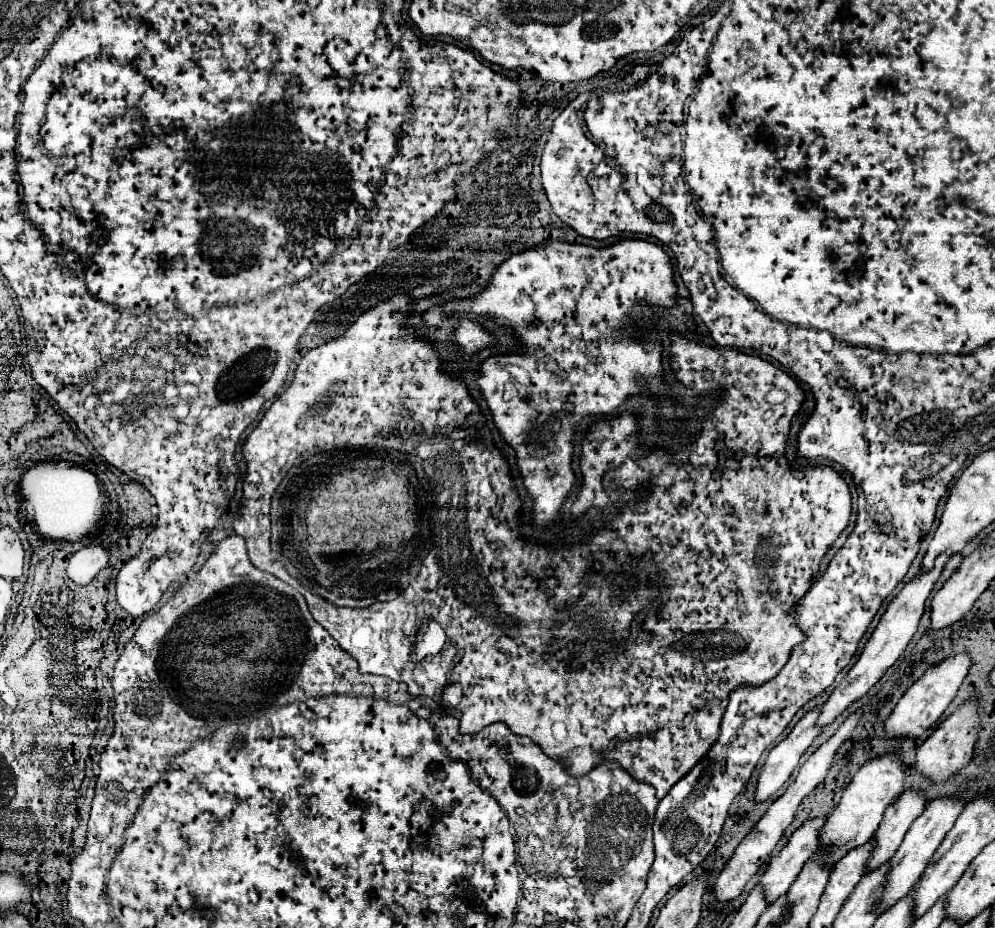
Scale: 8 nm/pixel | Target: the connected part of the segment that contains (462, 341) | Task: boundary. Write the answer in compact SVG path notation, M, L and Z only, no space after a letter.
M462 322L462 324L458 324L458 328L454 332L454 340L466 352L474 352L478 348L484 348L484 346L492 344L492 338L484 332L484 328L478 326L478 324L474 324L474 322Z

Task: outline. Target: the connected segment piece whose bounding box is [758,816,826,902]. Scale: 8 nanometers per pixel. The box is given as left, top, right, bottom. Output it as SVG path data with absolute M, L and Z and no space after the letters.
M824 816L806 820L788 840L788 844L772 856L764 876L760 878L760 886L766 888L766 900L774 902L778 896L786 894L804 862L818 850L818 836L826 824Z

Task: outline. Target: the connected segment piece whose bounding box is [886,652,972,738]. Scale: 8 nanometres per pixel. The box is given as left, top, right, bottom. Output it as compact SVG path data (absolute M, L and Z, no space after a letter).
M960 652L954 656L944 658L938 664L932 664L900 698L896 708L892 710L890 718L886 720L886 734L896 736L922 736L930 730L930 726L942 716L942 712L948 708L948 704L954 700L962 680L966 678L968 670L972 666L972 656L968 652Z

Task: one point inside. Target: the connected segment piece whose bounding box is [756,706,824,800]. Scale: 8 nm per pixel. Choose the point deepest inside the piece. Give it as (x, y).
(782, 761)

